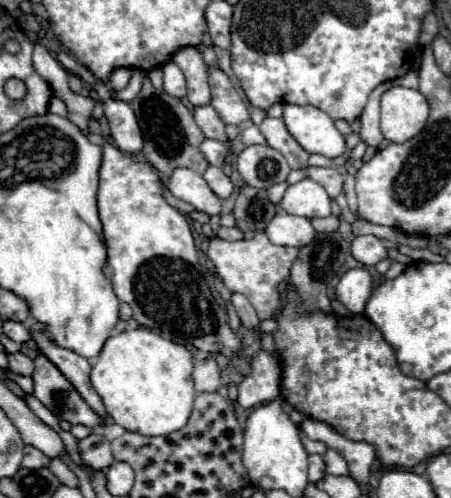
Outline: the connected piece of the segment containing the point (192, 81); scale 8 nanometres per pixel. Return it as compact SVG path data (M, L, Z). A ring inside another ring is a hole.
M195 47L179 49L173 55L173 61L181 67L187 79L187 99L191 105L207 105L211 101L209 85L207 85L207 65L201 53Z

